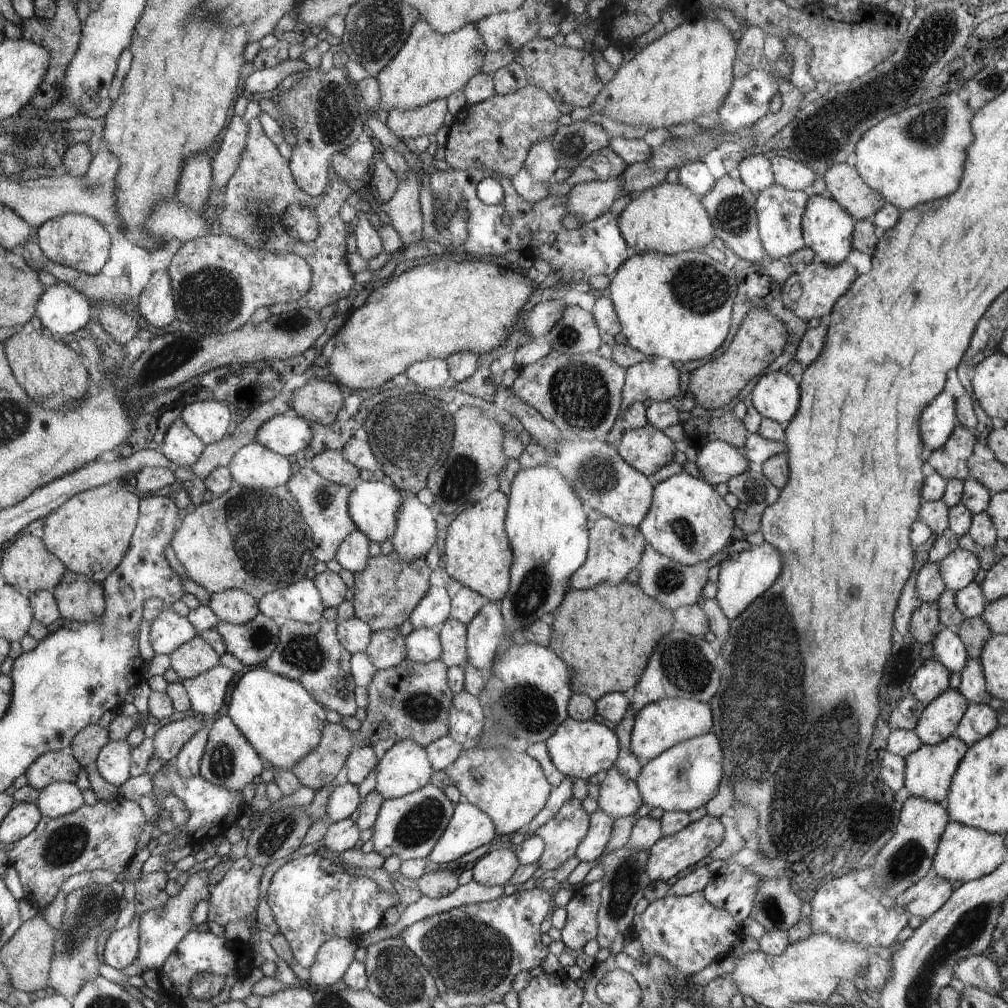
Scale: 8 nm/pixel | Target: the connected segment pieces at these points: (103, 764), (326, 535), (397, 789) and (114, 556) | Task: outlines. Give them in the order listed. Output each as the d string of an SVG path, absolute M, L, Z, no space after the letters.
M109 741L100 750L94 766L108 783L120 787L131 778L131 750L126 741Z
M304 468L297 474L294 474L293 478L290 478L287 487L293 498L297 500L297 504L301 507L306 523L313 528L314 558L328 563L337 557L337 551L341 549L345 539L357 530L357 526L349 514L349 498L352 486L329 482L328 479L318 474L317 471Z
M412 740L396 741L376 769L376 792L384 800L421 790L432 778L434 766L428 752Z
M115 479L70 498L63 506L46 516L44 547L56 556L68 571L85 575L95 583L104 582L118 570L136 533L138 496L124 488L122 481Z

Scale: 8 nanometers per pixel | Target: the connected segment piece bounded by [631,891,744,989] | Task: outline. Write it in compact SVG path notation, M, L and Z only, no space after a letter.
M702 891L683 896L667 895L649 904L648 908L633 919L631 933L642 943L641 962L650 957L664 958L675 969L676 988L687 987L687 976L702 971L713 961L730 956L744 940L742 925L732 914L714 907L705 900Z

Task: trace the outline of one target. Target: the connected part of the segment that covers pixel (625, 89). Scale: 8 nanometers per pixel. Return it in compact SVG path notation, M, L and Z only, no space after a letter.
M702 16L701 20L686 20L678 29L668 31L648 46L640 47L634 58L621 66L588 108L592 109L592 113L608 117L618 123L632 126L646 124L650 130L667 129L689 122L696 123L700 116L711 112L718 113L735 80L733 65L738 41L733 38L732 33L717 18Z

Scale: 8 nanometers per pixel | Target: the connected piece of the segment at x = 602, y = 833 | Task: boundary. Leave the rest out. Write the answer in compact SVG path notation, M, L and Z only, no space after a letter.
M598 809L590 814L590 831L575 856L585 862L595 862L600 858L612 836L614 822L613 816L604 810Z

